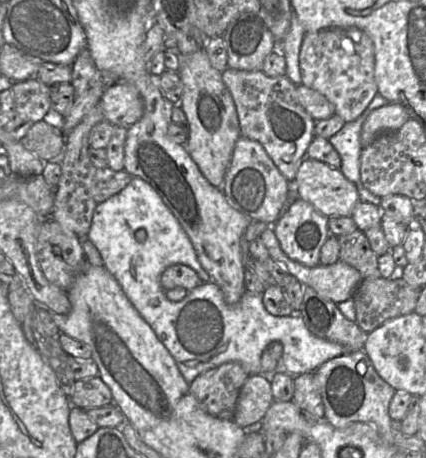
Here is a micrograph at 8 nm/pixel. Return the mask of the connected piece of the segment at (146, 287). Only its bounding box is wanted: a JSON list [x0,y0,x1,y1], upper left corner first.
[87,177,347,385]

